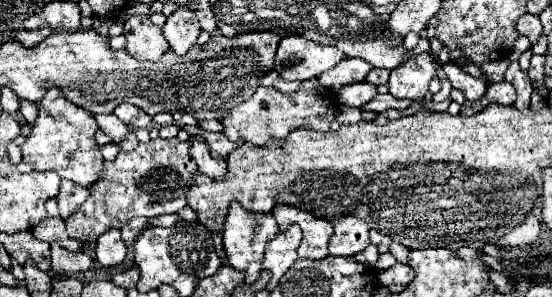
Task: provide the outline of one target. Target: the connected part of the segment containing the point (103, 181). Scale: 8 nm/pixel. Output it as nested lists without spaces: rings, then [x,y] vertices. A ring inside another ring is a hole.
[[[150,140],[140,144],[136,150],[120,152],[116,160],[104,164],[102,178],[92,188],[90,198],[80,206],[78,216],[66,220],[68,236],[92,246],[92,242],[108,228],[120,228],[122,222],[134,216],[156,218],[162,214],[180,212],[186,206],[186,192],[194,184],[198,168],[190,156],[190,142]]]

